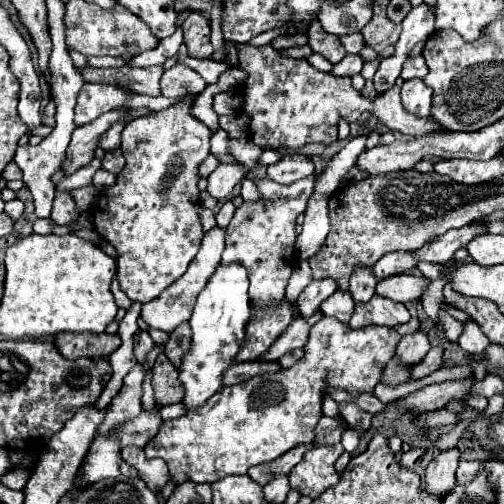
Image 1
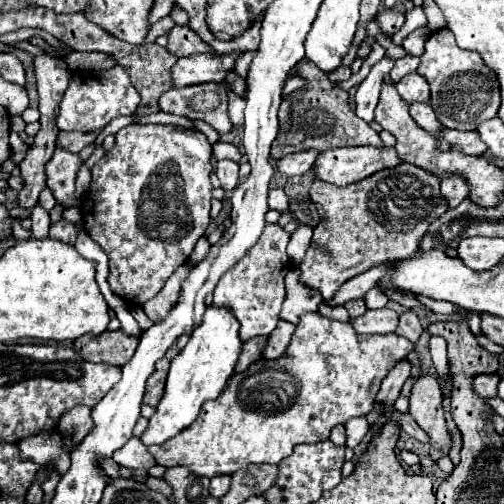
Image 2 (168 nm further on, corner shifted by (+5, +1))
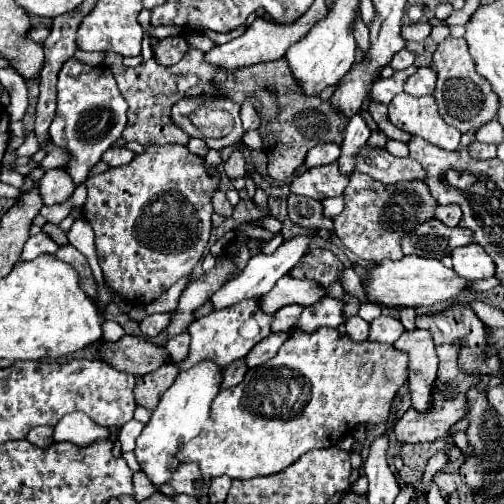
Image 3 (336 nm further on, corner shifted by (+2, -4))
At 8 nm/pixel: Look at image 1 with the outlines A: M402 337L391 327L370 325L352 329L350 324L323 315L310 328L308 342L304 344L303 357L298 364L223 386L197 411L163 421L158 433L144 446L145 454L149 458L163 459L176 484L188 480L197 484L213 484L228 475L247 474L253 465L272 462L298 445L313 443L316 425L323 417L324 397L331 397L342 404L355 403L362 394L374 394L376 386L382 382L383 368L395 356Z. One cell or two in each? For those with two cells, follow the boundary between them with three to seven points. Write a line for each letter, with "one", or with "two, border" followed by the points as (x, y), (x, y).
A: one

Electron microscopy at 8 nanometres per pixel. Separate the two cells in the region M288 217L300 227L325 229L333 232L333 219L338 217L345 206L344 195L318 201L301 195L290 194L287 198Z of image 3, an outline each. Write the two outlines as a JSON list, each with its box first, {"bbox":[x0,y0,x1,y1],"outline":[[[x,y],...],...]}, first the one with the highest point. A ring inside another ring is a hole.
[{"bbox":[287,194,333,232],"outline":[[[290,194],[287,198],[288,217],[290,221],[300,227],[312,229],[325,229],[333,232],[333,220],[324,218],[321,214],[321,201]]]},{"bbox":[321,195,345,220],"outline":[[[344,195],[326,198],[321,200],[321,214],[324,215],[324,218],[333,220],[335,217],[338,217],[345,206],[345,197]]]}]

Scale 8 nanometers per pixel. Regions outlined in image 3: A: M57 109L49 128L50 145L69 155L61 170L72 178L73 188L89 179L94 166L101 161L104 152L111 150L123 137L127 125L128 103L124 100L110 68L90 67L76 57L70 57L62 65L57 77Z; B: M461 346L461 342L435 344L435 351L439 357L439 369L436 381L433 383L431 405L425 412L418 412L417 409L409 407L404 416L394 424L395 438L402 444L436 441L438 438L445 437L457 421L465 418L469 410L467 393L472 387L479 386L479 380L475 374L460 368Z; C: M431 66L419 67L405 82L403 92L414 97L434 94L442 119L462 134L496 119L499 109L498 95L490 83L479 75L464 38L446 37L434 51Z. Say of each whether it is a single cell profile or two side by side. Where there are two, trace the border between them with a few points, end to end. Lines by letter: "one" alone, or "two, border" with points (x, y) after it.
A: one
B: one
C: two, border (430, 66), (436, 73), (433, 93)

